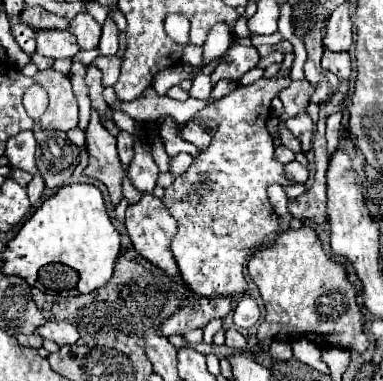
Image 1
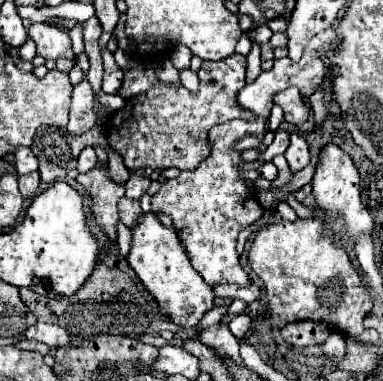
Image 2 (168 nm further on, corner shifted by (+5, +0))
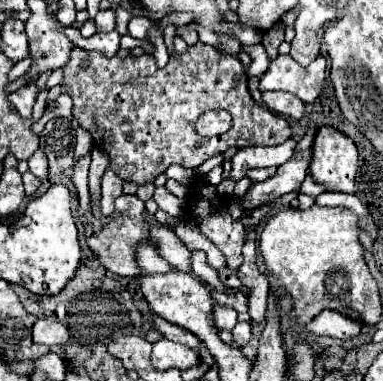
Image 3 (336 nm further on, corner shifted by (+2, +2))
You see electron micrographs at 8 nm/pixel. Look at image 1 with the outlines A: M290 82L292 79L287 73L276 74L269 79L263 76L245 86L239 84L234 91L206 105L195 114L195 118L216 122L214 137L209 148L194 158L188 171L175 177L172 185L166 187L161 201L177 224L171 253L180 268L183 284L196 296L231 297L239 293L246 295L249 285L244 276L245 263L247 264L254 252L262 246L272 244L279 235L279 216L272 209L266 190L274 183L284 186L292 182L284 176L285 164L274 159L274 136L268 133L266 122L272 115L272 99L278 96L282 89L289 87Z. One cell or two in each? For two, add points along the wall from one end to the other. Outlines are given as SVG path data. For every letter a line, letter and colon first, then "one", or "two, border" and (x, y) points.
A: one

